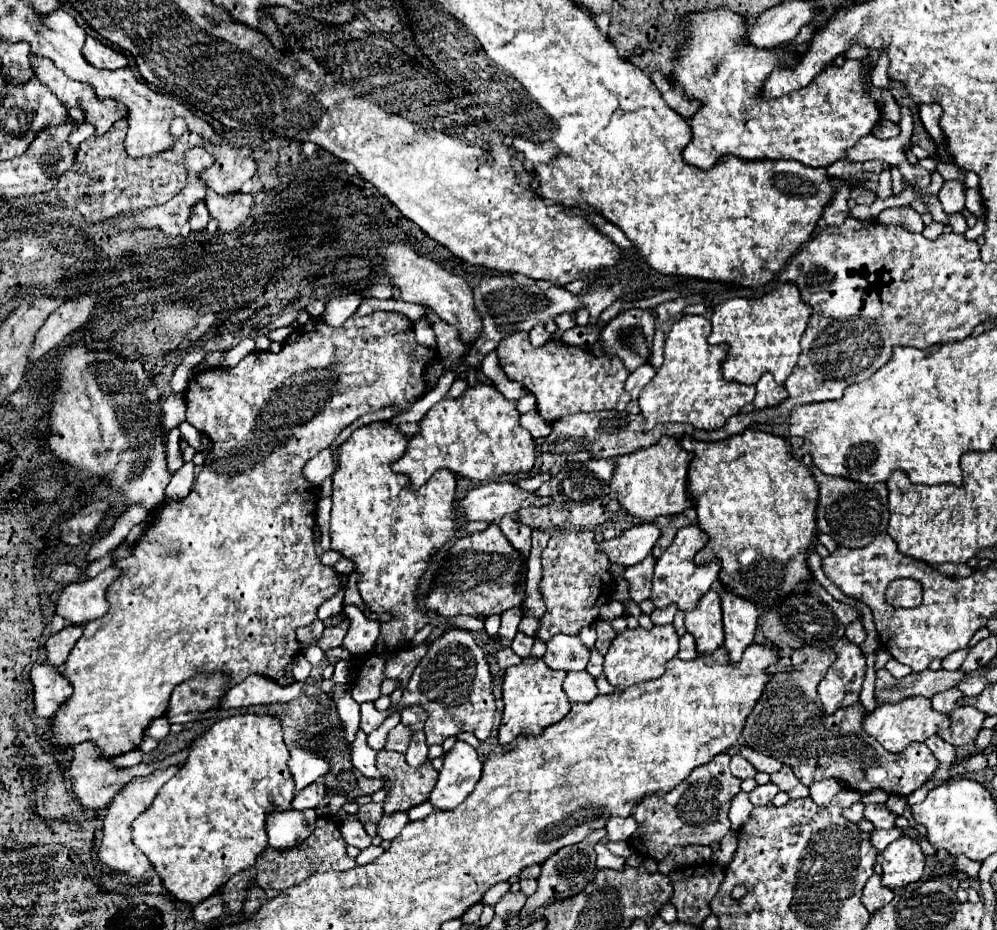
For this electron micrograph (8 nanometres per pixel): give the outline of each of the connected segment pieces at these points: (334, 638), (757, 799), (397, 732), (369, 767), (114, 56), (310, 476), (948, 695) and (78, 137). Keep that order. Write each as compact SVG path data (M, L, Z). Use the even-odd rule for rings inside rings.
M343 620L337 626L325 628L321 638L317 640L317 646L321 650L329 650L329 648L335 648L335 646L341 646L343 644L343 636L347 634L347 630L349 630L349 620Z
M765 784L765 786L757 786L751 794L749 794L749 800L753 806L767 806L771 804L771 800L775 798L775 794L779 792L779 788L775 784Z
M397 724L397 726L389 732L389 736L387 736L385 750L405 754L405 752L407 752L407 746L409 746L409 742L411 742L411 734L413 734L413 730L411 730L407 724Z
M357 732L357 738L351 746L351 760L353 760L353 766L367 778L377 778L383 782L383 788L385 788L385 794L389 794L391 790L391 782L389 778L385 778L377 768L375 768L375 756L377 752L367 744L365 740L367 736L363 732Z
M95 38L85 40L85 46L81 50L81 54L85 56L85 60L89 64L93 64L95 68L109 68L109 70L117 70L117 68L125 68L127 66L127 56L97 42Z
M327 448L327 450L321 450L315 458L311 458L305 468L303 468L303 474L305 478L311 482L311 484L321 484L327 476L331 476L335 472L335 460L333 460L333 450Z
M949 688L945 692L939 692L931 700L933 702L933 710L937 710L941 714L951 714L957 708L957 704L959 704L961 698L963 698L963 692L957 690L957 688Z
M75 124L77 128L73 130L73 134L69 136L69 144L73 144L73 148L77 148L85 138L89 138L91 134L95 134L95 128L93 128L93 124Z

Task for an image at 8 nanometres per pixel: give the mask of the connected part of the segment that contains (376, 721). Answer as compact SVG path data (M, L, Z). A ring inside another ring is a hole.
M371 702L361 704L361 730L363 730L365 734L373 732L387 716L389 716L389 710L379 712L379 710L375 710L375 706L373 706Z

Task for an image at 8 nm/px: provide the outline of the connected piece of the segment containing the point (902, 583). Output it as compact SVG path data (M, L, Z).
M909 578L895 580L887 588L887 600L895 608L899 608L899 606L901 608L915 608L917 604L921 604L921 586Z

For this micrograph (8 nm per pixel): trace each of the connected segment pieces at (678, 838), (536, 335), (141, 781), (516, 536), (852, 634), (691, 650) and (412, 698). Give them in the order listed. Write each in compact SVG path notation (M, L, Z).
M717 754L711 764L695 768L691 776L681 782L673 792L665 796L645 796L633 806L633 818L639 822L635 832L635 852L645 858L661 862L675 846L689 844L713 844L729 832L731 822L727 818L731 798L741 790L741 780L737 780L729 770L729 756Z
M537 324L535 328L531 328L529 338L531 338L531 344L533 344L533 346L543 346L545 342L551 340L551 334L545 330L543 324Z
M169 766L169 768L159 768L155 772L151 772L149 776L145 778L135 778L131 780L123 792L119 792L111 804L109 804L109 812L105 816L105 824L103 824L103 840L101 840L101 848L99 848L99 860L103 864L107 864L109 868L113 870L119 870L119 872L125 872L127 876L133 876L133 878L143 878L145 872L151 868L151 862L147 860L147 856L133 844L131 840L131 824L133 820L145 812L155 796L159 794L159 790L163 788L165 782L171 780L171 776L175 776L179 770L179 766Z
M505 516L499 522L499 528L507 536L507 540L513 544L513 548L519 550L523 554L523 558L527 560L529 550L531 550L531 528L527 528L519 520L515 520L513 516Z
M859 620L857 624L849 624L849 628L845 630L845 638L847 638L849 642L857 644L857 646L861 646L861 644L865 642L865 636L867 636L867 632L865 632L861 620Z
M685 634L681 638L681 648L679 648L679 654L677 654L681 660L693 660L697 656L697 650L695 650L695 644L693 644L693 636Z
M453 628L431 644L427 656L415 668L397 710L413 704L423 706L429 714L423 728L427 746L443 744L445 738L461 732L473 732L481 742L489 738L495 716L495 696L491 692L489 664L483 650L475 644L471 632Z

